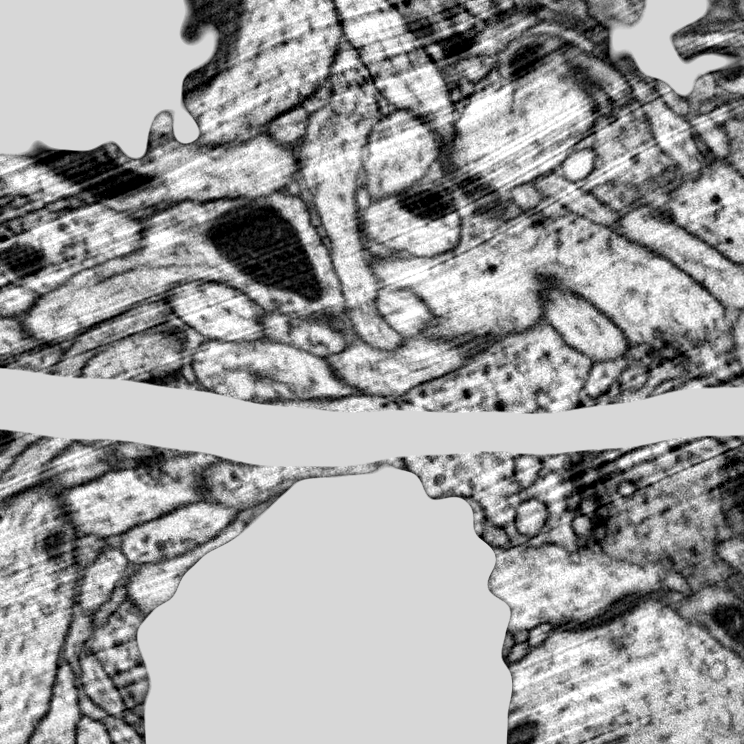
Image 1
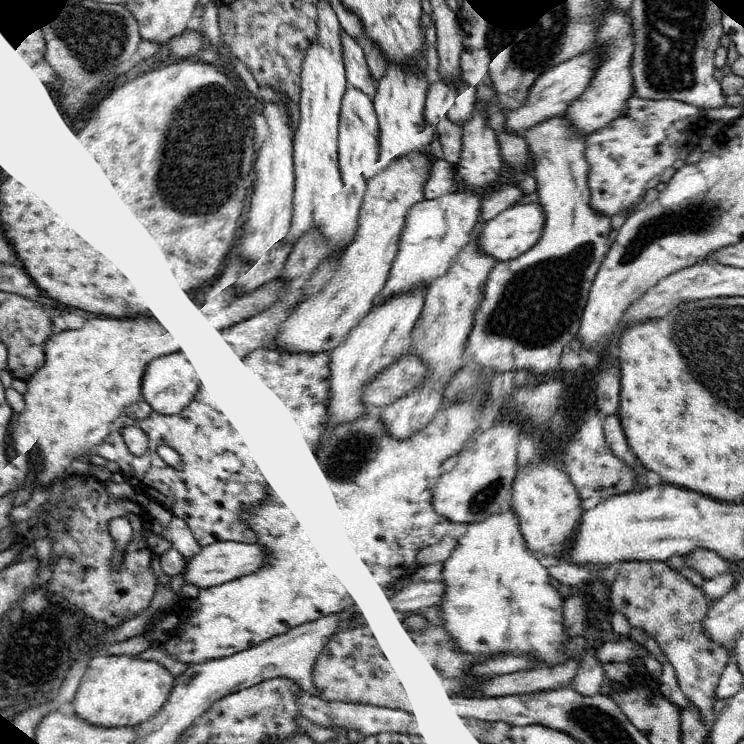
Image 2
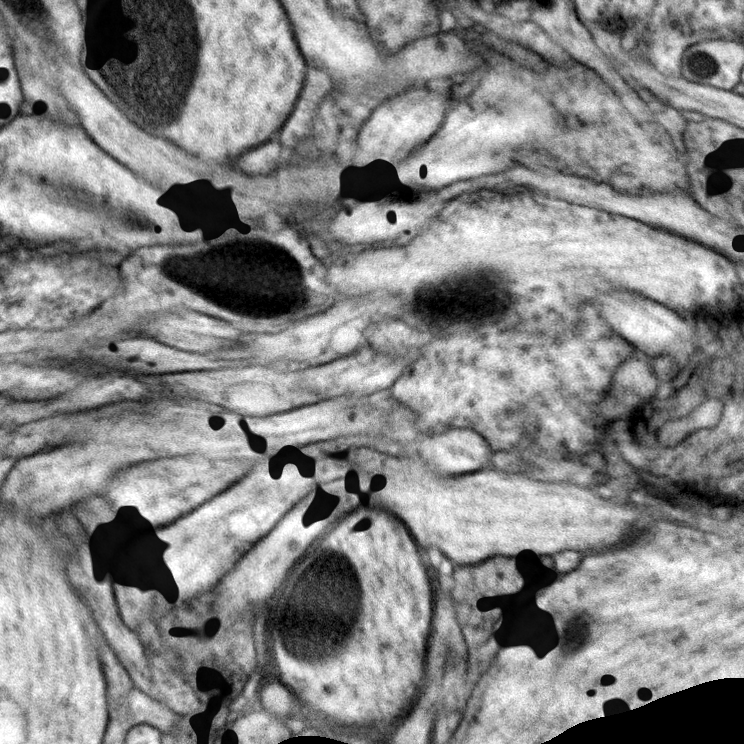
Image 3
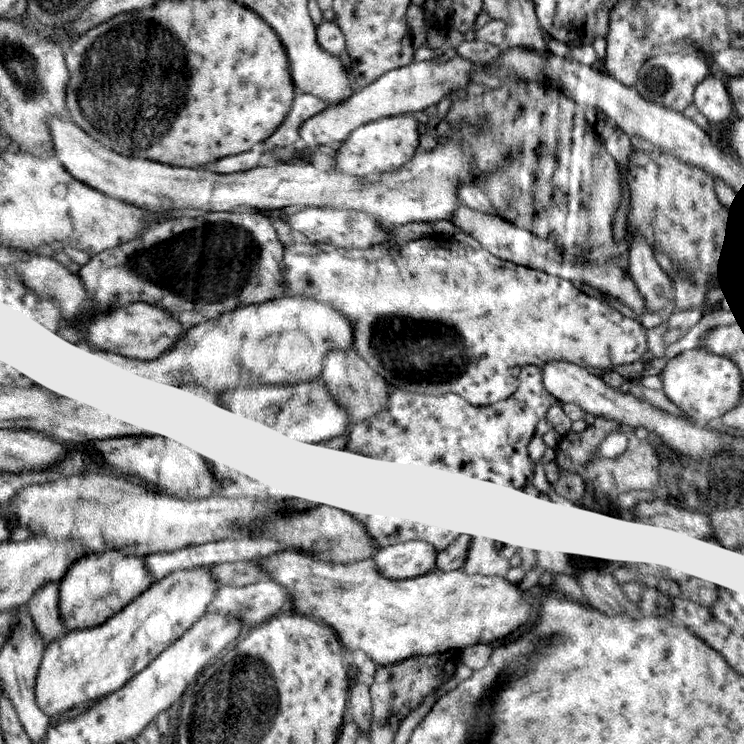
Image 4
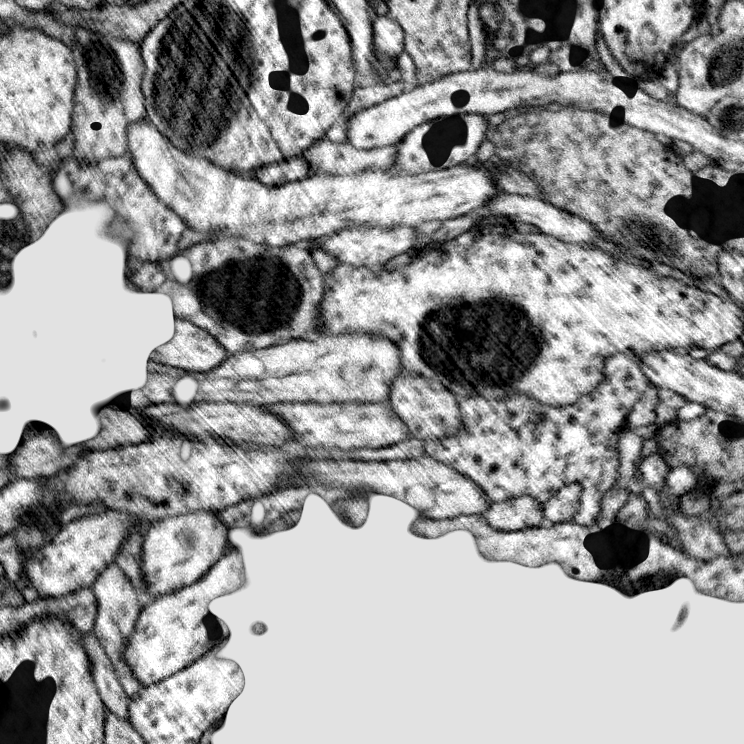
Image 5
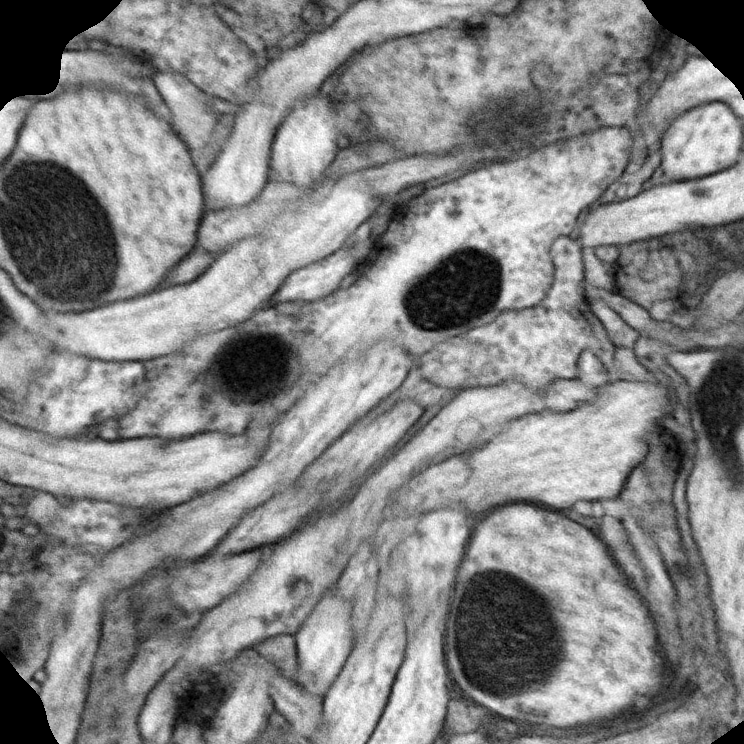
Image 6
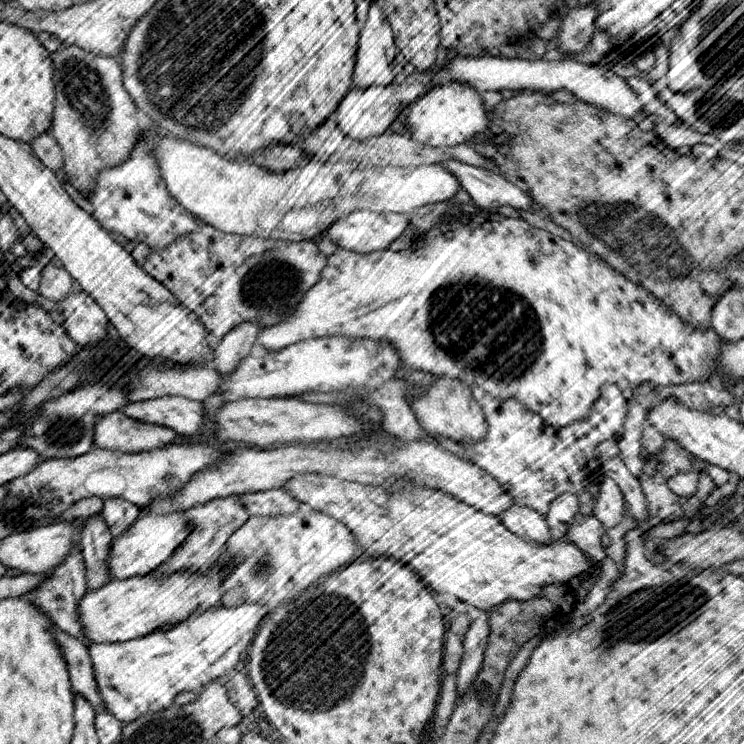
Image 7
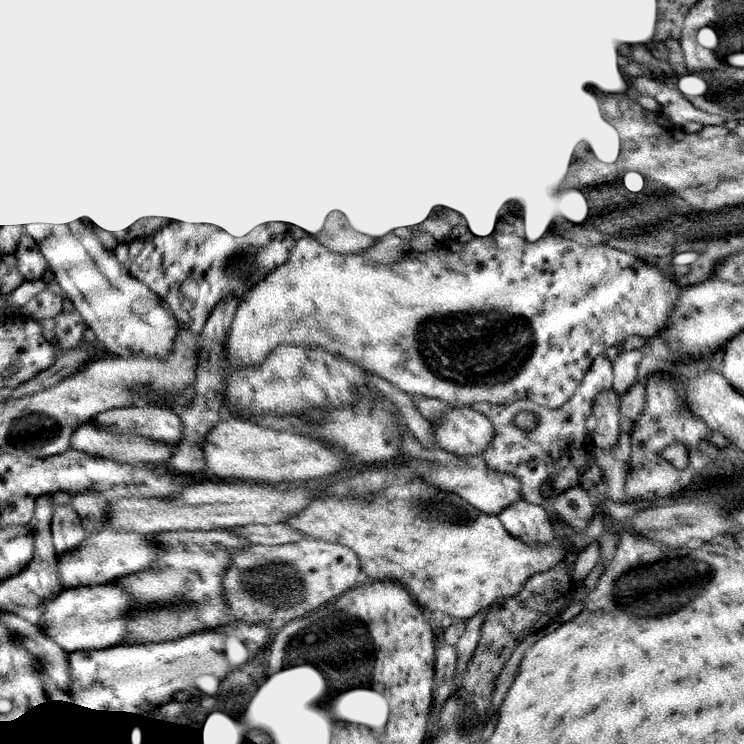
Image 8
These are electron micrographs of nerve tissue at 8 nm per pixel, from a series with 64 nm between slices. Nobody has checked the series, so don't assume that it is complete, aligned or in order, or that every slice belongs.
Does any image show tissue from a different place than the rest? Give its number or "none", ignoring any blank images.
none

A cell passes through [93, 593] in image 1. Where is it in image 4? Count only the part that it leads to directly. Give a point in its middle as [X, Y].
[45, 608]

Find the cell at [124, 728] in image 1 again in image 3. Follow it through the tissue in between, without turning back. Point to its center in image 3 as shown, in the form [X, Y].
[136, 709]

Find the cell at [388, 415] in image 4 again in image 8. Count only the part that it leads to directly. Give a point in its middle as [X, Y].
[560, 440]

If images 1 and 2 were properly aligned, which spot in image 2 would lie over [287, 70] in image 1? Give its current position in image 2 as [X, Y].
[650, 410]

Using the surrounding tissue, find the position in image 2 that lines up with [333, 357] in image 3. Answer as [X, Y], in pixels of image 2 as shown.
[426, 304]

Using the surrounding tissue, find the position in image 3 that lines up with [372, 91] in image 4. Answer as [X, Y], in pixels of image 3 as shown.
[396, 61]

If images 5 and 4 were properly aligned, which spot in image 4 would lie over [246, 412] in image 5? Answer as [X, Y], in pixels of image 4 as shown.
[166, 454]

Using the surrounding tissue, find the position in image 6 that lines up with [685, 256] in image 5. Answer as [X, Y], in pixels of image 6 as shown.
[549, 115]

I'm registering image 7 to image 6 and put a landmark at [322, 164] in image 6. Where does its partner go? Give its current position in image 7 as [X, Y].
[440, 143]

